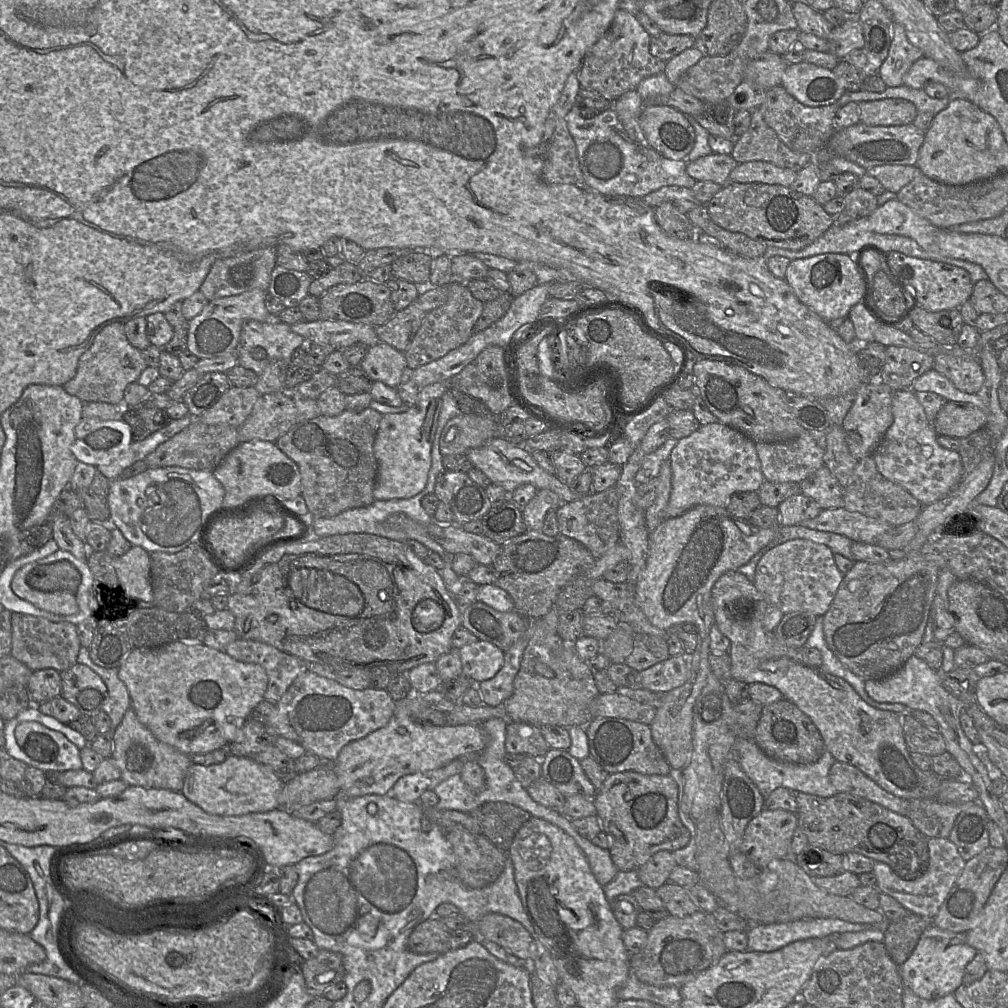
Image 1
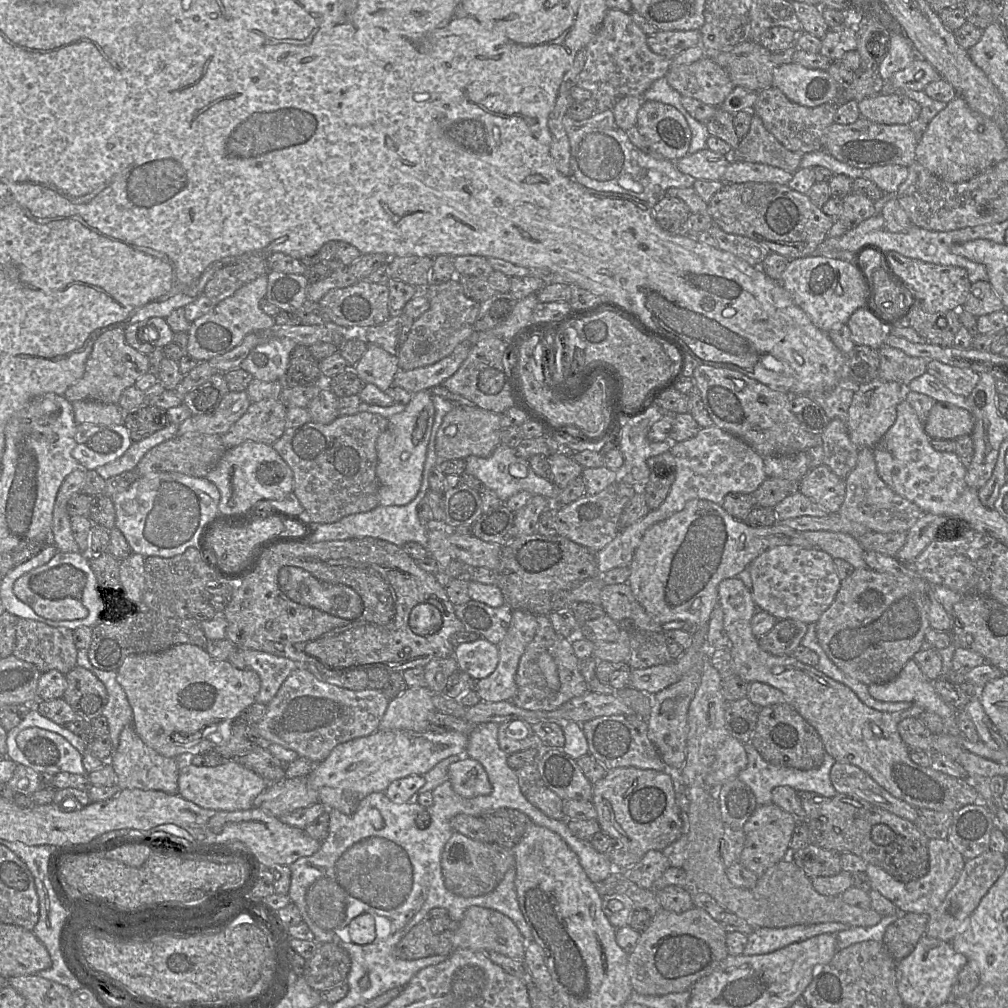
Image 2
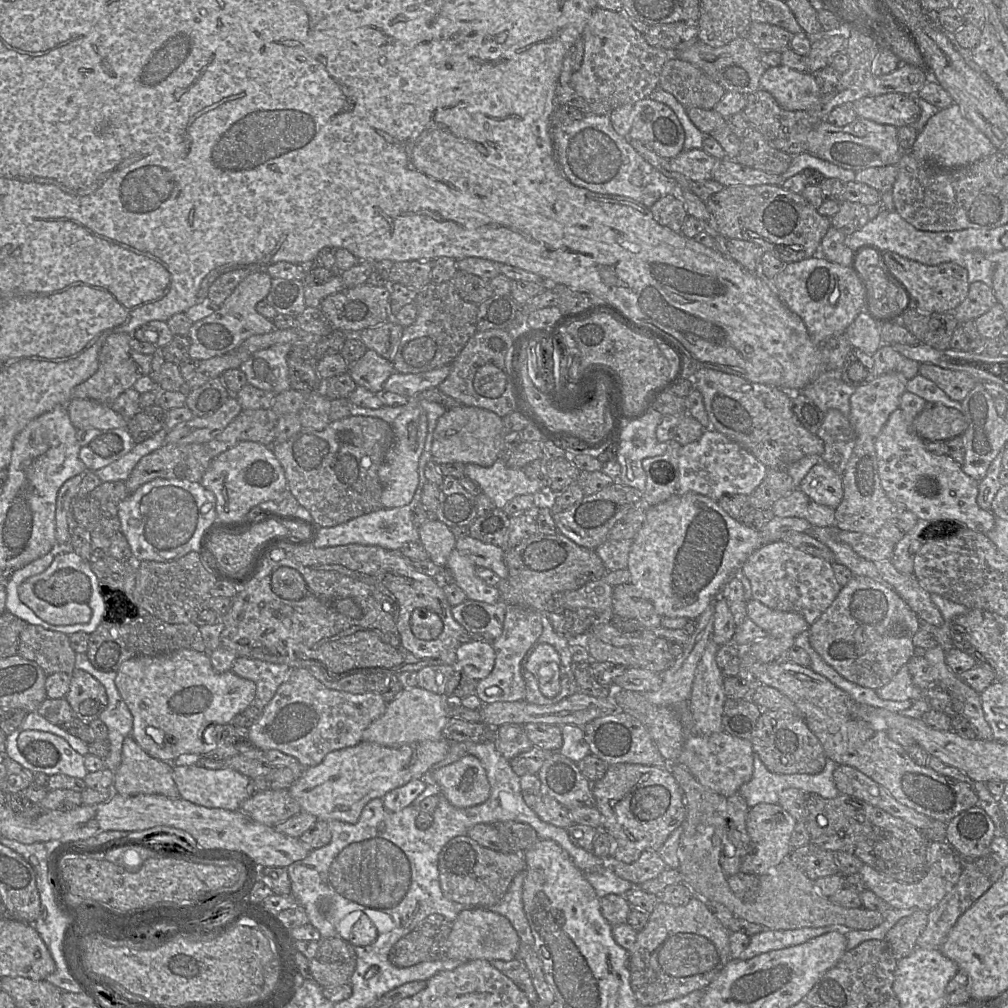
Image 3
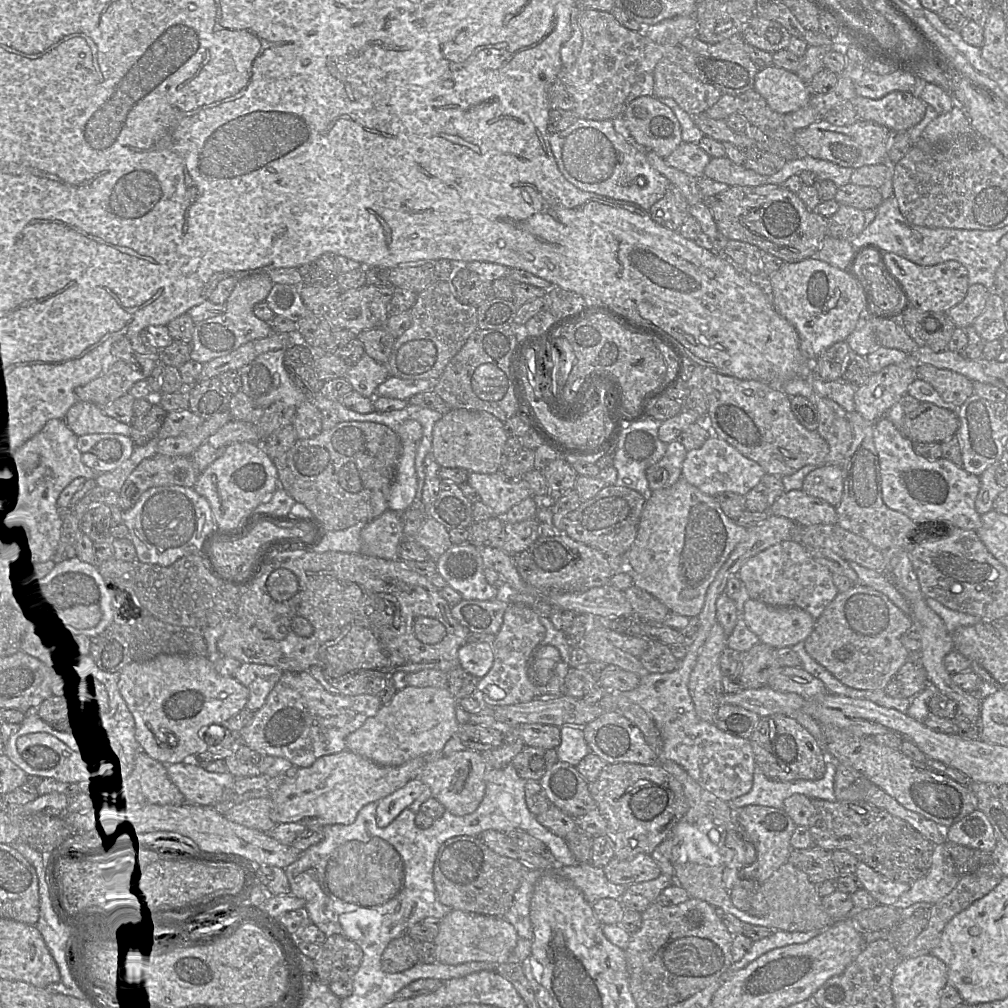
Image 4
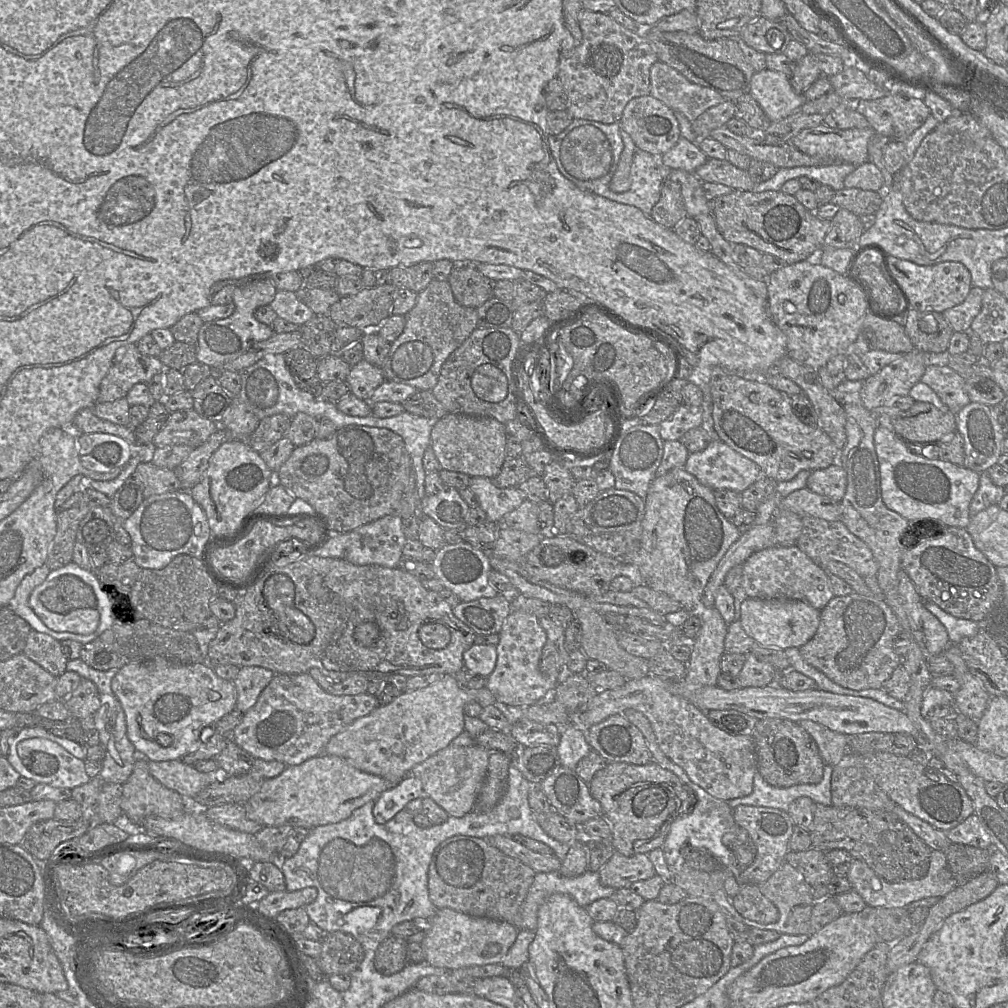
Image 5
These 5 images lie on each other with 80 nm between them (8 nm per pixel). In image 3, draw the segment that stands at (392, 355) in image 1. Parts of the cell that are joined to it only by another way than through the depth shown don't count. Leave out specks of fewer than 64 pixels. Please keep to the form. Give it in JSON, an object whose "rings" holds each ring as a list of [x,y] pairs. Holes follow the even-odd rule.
{"rings":[[[367,349],[348,371],[358,386],[375,394],[381,394],[384,391],[384,383],[394,372],[393,363],[371,349]]]}

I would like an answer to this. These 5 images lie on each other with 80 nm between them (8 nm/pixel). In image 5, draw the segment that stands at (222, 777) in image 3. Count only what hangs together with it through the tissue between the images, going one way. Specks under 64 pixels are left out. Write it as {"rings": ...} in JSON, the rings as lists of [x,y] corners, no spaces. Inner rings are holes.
{"rings":[[[182,760],[149,761],[150,774],[165,787],[182,797],[195,798],[200,791],[218,780],[218,773],[198,771]]]}

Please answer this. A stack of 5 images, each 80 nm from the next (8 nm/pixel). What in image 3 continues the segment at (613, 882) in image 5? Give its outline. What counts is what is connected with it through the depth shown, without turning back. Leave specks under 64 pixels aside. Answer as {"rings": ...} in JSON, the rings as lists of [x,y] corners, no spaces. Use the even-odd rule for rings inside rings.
{"rings":[[[645,851],[633,863],[624,863],[610,857],[606,859],[612,871],[634,885],[656,878],[667,866],[656,851]]]}

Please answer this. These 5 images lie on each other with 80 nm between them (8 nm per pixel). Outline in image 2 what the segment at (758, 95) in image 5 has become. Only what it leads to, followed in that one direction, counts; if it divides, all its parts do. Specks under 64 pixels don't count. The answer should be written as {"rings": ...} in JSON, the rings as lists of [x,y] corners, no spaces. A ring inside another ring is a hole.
{"rings":[[[797,63],[776,66],[772,86],[778,88],[792,102],[805,107],[817,107],[838,99],[840,90],[827,71],[806,68]]]}

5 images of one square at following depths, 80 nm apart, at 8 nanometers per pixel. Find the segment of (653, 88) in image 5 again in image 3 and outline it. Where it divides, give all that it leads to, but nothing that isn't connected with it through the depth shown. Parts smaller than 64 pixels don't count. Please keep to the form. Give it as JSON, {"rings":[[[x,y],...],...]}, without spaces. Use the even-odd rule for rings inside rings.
{"rings":[[[676,56],[671,57],[664,64],[659,86],[672,94],[685,108],[713,109],[726,93],[726,90],[712,80],[704,71]]]}

